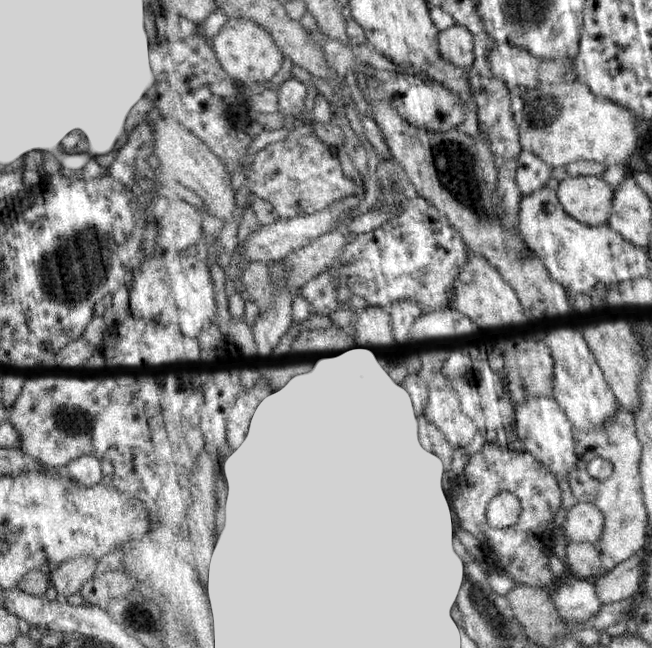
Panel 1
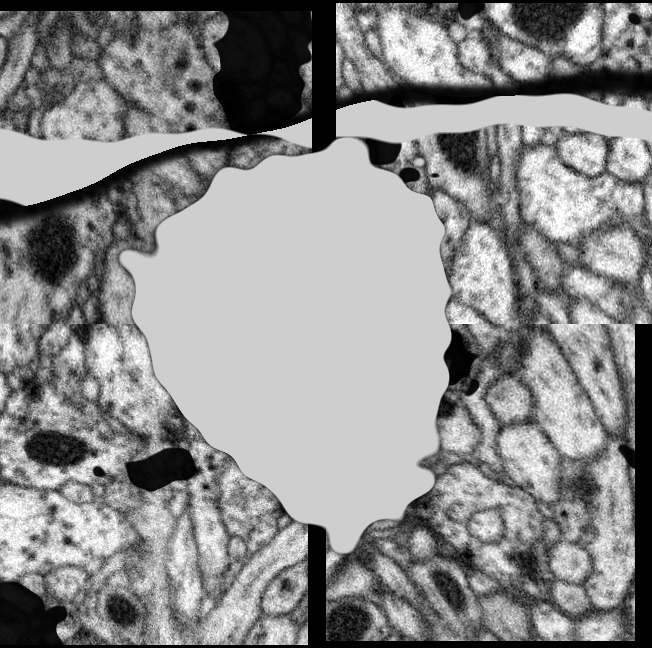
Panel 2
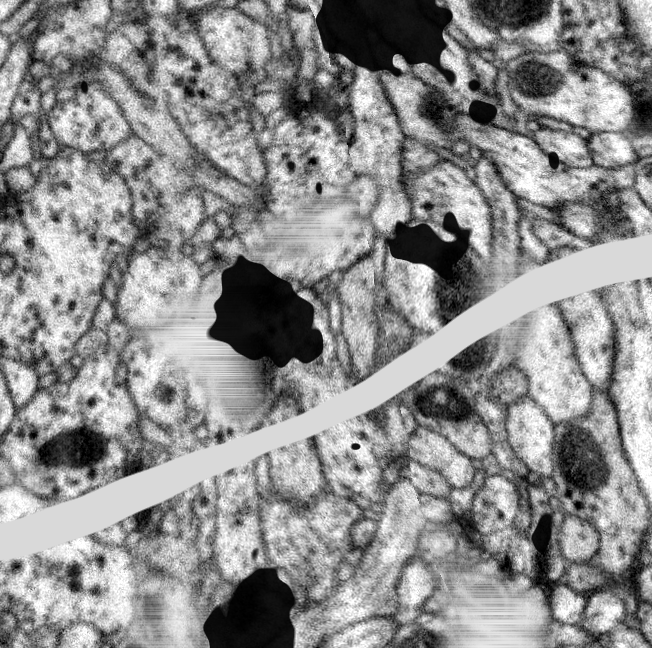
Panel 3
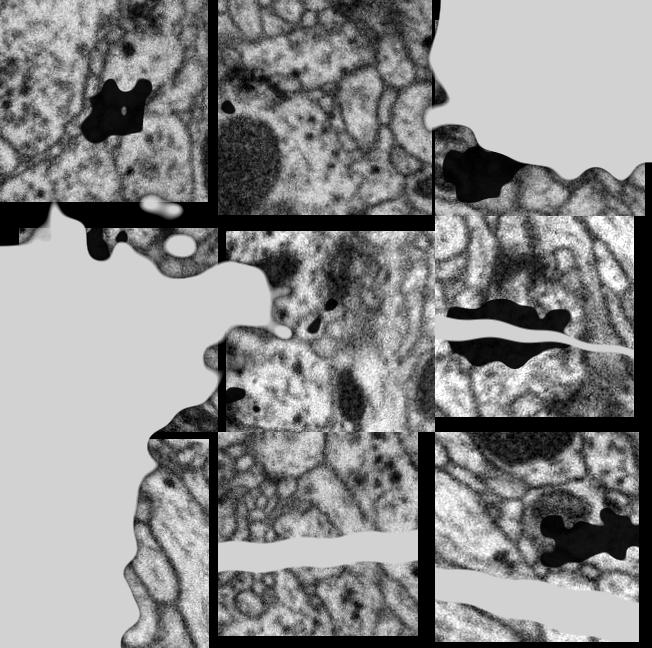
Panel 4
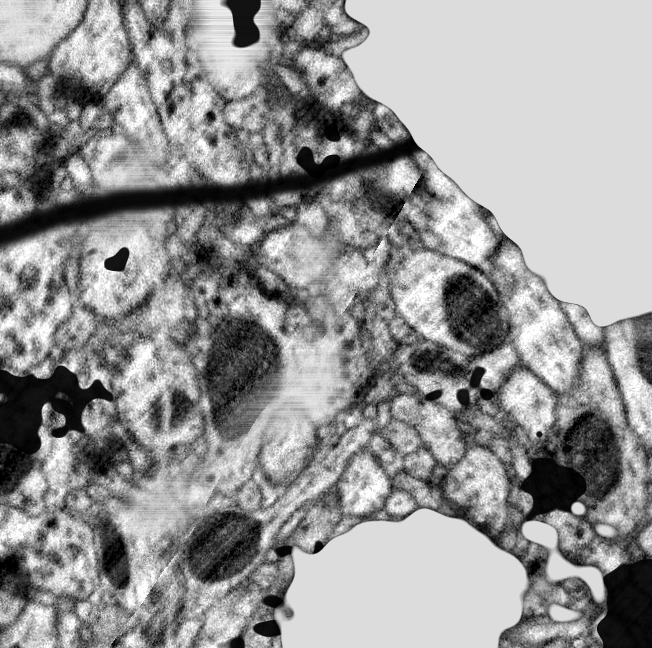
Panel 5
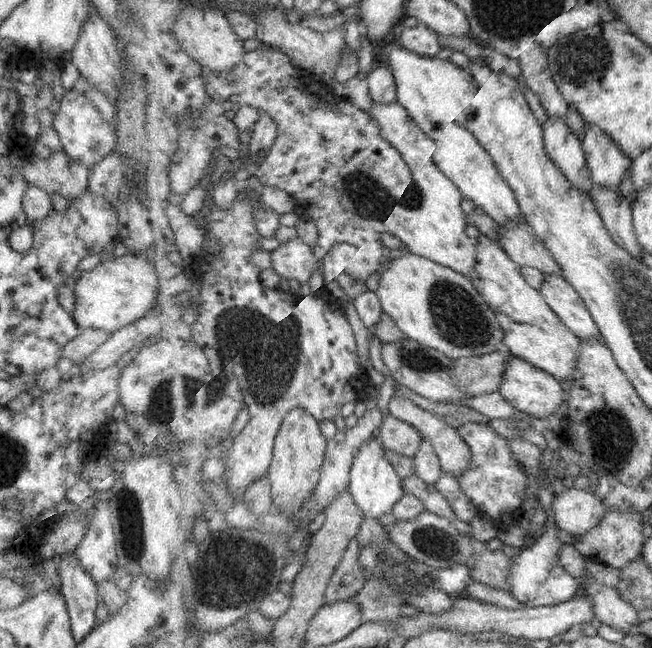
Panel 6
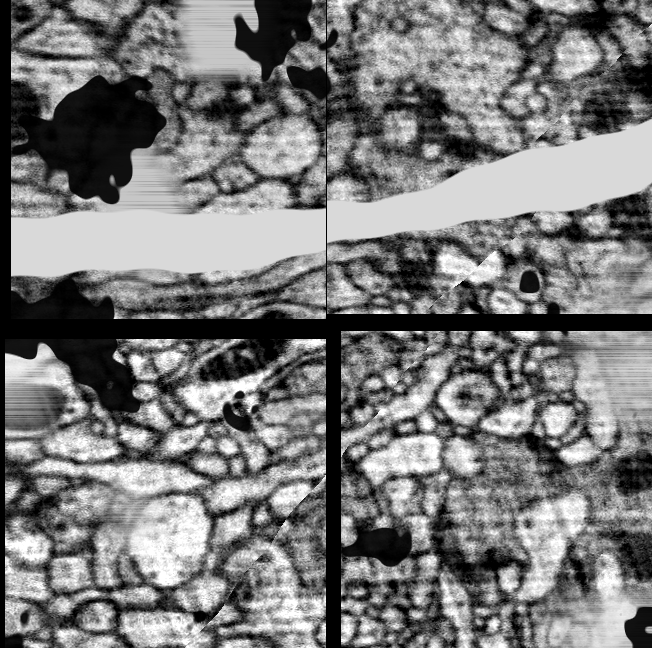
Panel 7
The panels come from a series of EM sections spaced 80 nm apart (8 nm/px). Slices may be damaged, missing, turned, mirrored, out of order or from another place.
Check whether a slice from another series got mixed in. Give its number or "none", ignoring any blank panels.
7

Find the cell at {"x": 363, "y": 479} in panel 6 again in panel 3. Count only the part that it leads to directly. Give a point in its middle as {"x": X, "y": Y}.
{"x": 421, "y": 580}

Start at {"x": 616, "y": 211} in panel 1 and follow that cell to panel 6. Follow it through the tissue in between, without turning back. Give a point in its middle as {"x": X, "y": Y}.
{"x": 607, "y": 165}

